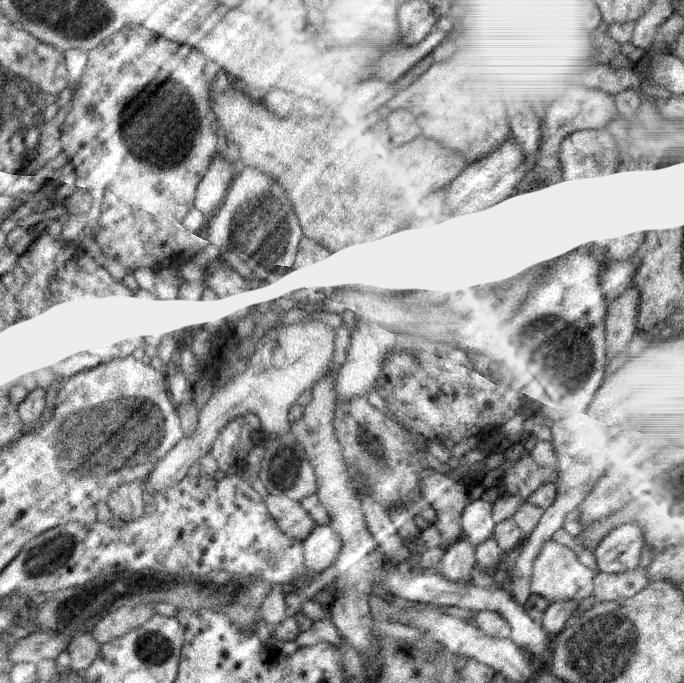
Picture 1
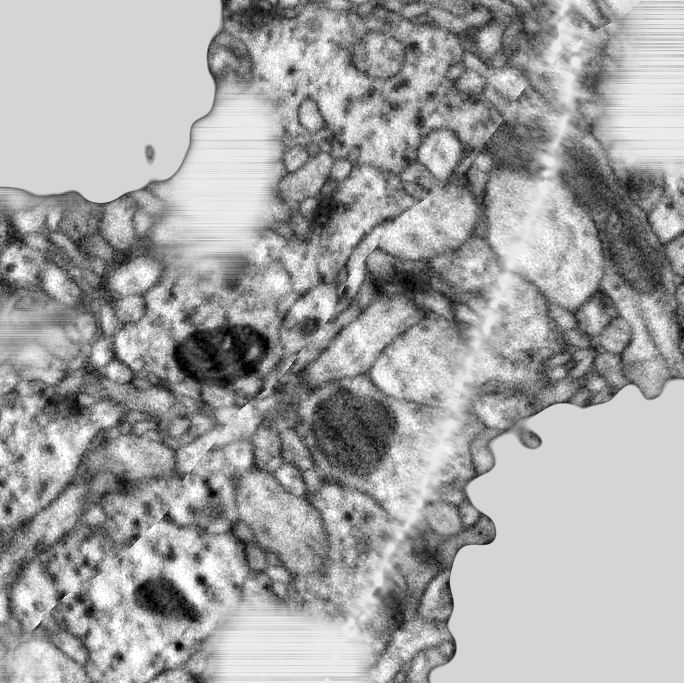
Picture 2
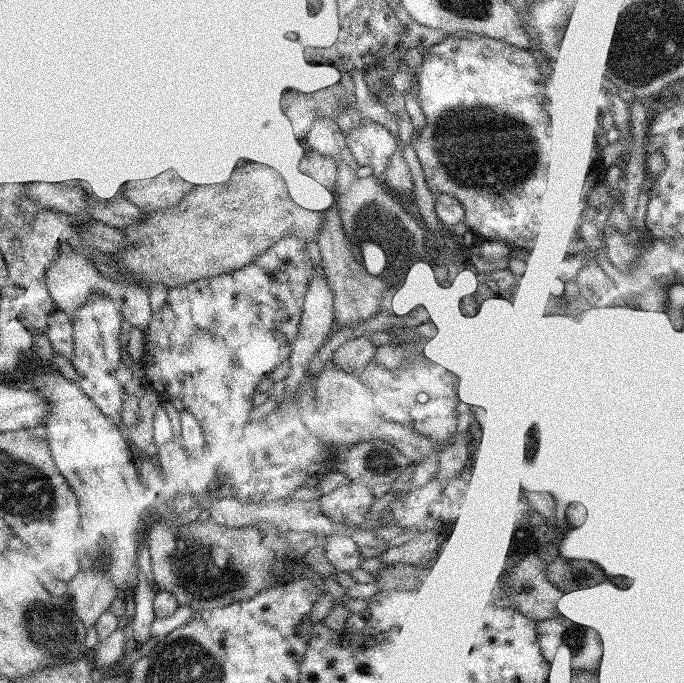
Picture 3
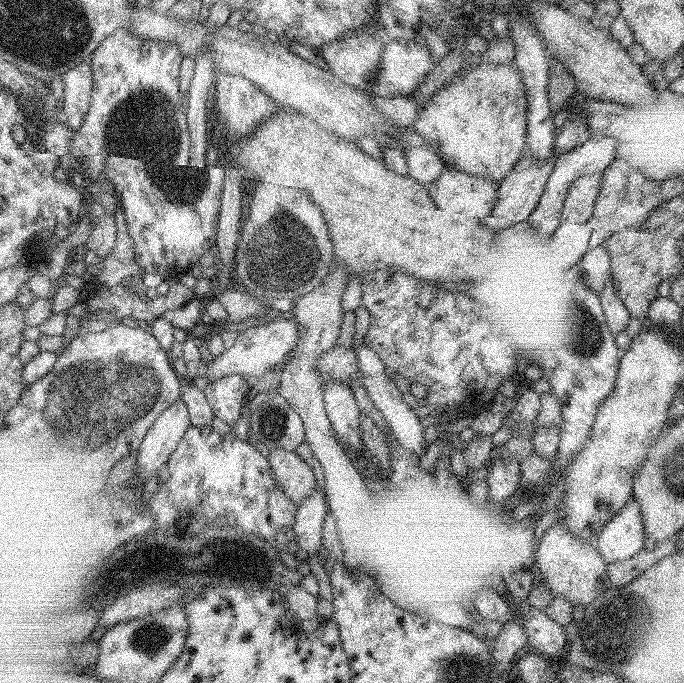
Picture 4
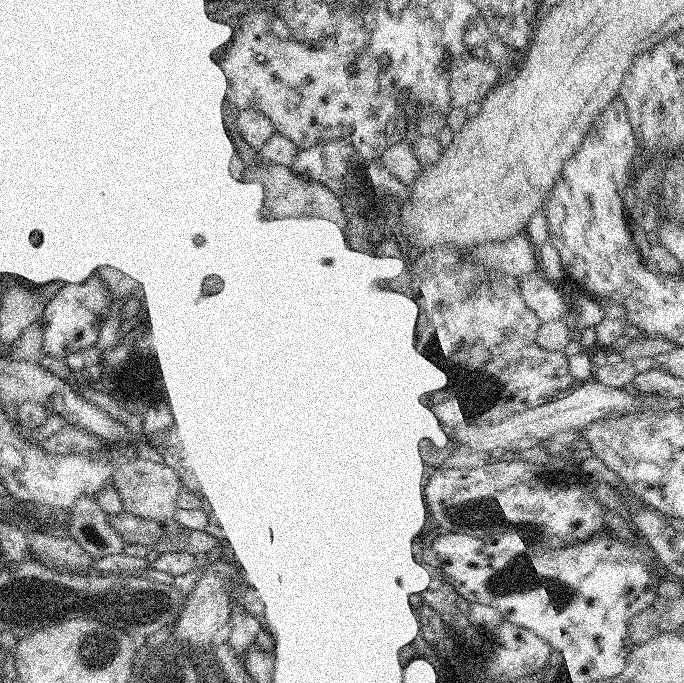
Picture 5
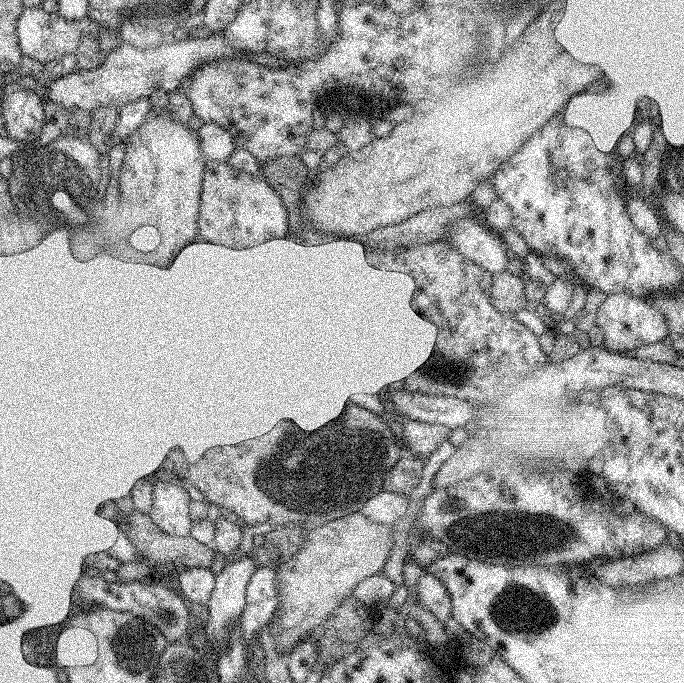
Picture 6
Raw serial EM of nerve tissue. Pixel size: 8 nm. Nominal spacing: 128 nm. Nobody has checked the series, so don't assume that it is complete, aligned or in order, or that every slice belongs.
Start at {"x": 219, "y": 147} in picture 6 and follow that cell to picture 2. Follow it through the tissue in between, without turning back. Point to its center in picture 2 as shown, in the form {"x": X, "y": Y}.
{"x": 439, "y": 153}

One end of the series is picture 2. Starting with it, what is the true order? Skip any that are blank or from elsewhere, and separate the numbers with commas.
2, 5, 6, 1, 4, 3

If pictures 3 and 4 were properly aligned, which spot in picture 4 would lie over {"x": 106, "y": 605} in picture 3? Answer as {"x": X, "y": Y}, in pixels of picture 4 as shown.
{"x": 565, "y": 600}

